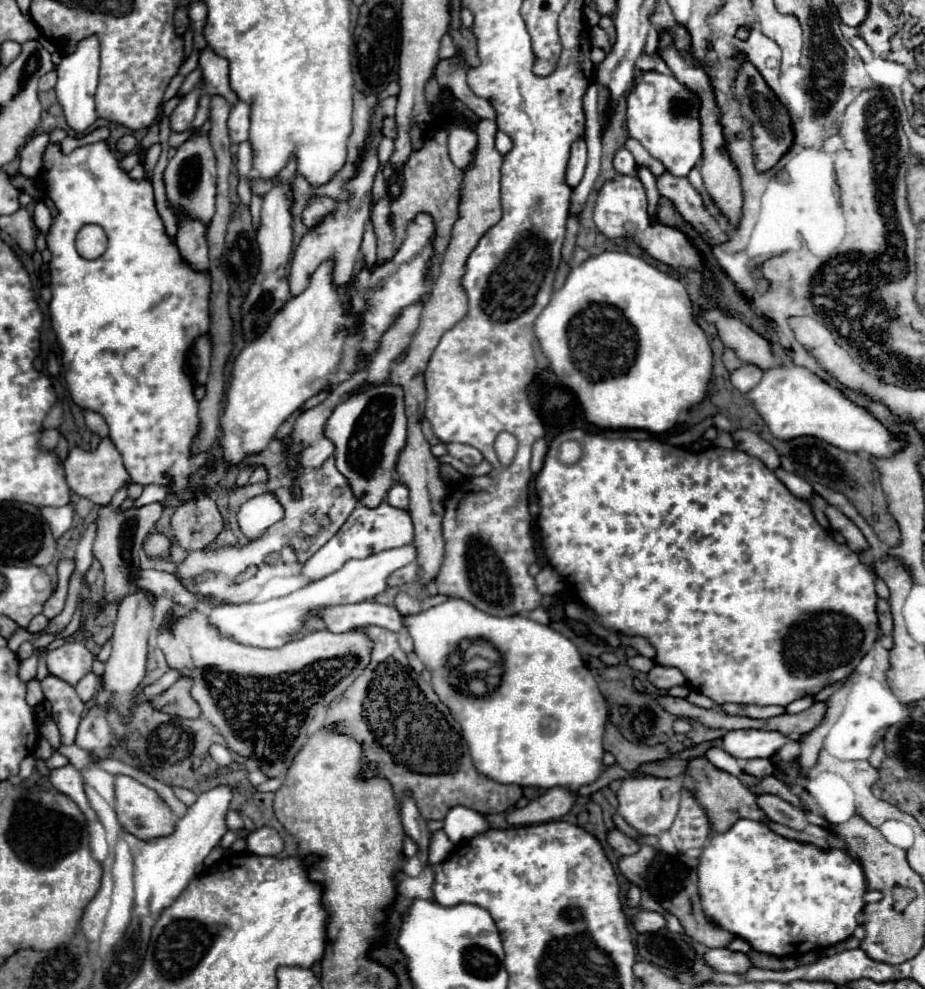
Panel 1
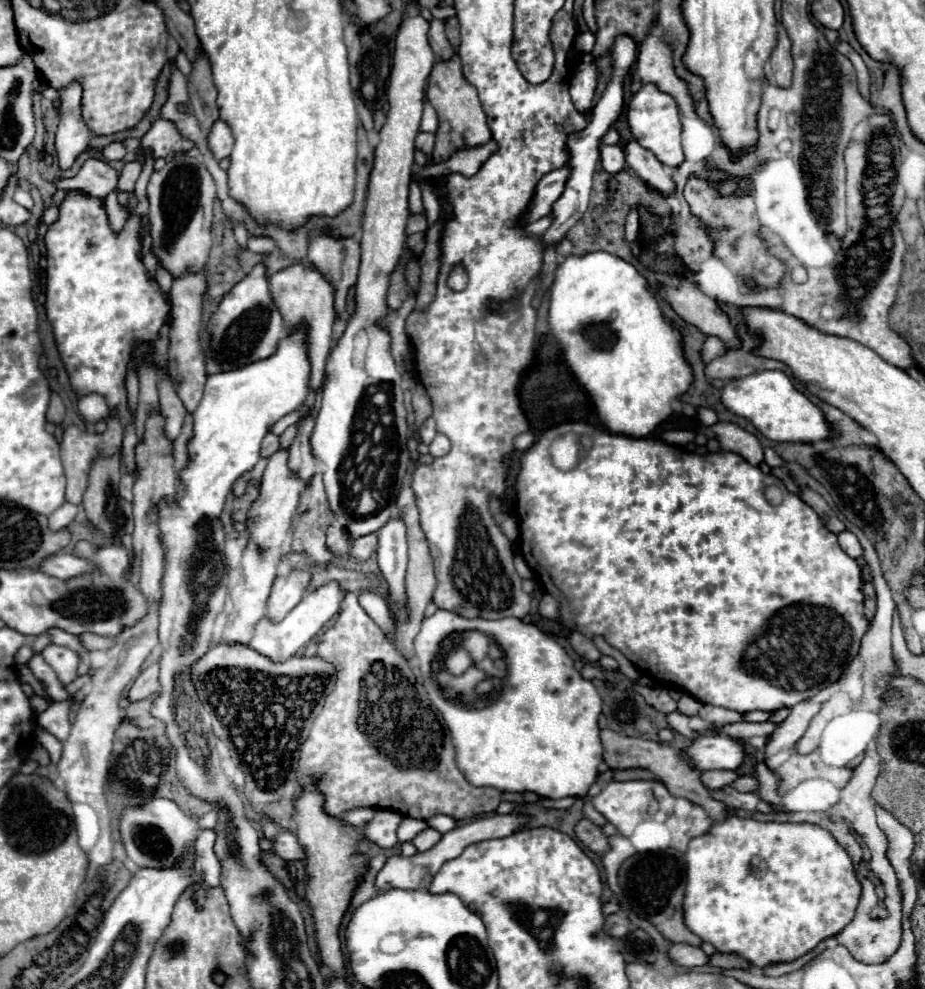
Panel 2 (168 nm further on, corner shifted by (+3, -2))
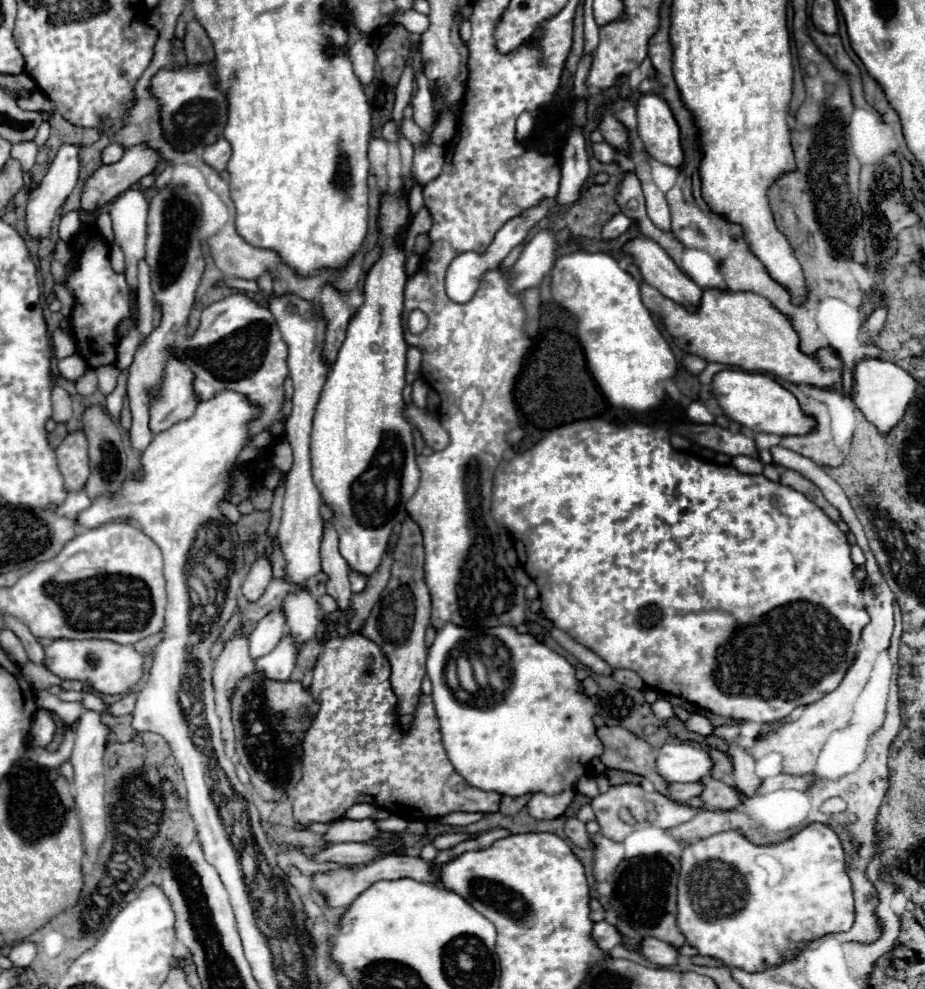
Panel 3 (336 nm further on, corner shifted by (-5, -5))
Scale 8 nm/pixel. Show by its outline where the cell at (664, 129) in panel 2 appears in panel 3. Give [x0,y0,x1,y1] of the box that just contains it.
[636,94,682,168]

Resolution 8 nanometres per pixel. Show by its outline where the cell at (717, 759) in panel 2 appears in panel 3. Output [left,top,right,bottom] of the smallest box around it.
[656,744,712,782]

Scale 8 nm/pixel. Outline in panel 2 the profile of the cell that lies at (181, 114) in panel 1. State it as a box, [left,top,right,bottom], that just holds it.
[142,119,180,157]

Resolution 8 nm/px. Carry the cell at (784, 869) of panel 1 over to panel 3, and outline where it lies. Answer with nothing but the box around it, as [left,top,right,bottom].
[676,824,854,972]

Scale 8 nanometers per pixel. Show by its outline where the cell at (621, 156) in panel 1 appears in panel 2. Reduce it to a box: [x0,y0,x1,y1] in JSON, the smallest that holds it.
[600,145,626,173]

